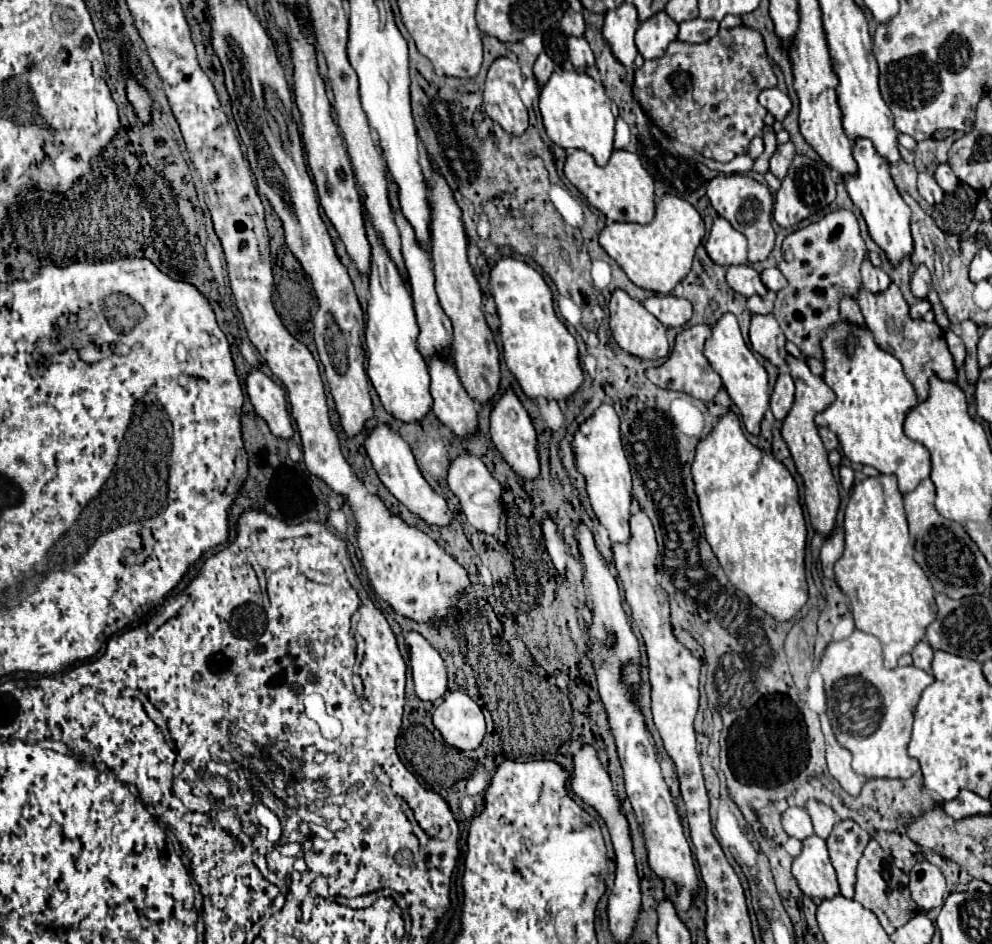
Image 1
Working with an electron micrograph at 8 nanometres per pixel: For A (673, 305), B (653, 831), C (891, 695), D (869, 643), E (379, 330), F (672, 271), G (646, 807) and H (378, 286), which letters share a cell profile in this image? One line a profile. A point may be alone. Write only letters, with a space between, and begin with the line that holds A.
A
B G
C D
E H
F

